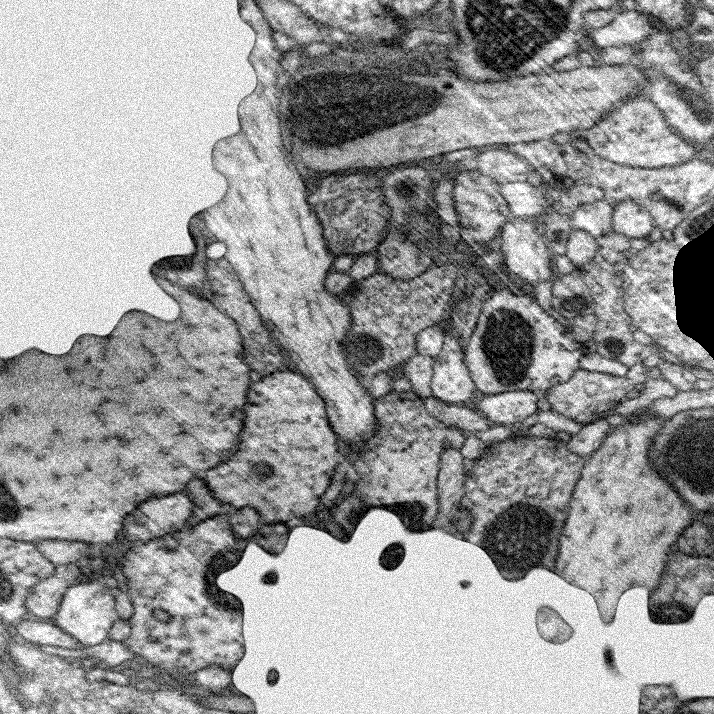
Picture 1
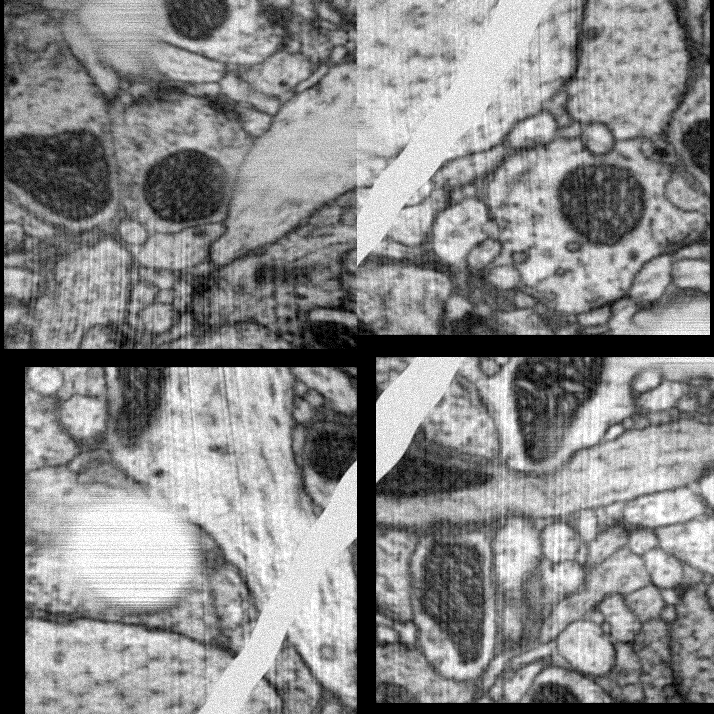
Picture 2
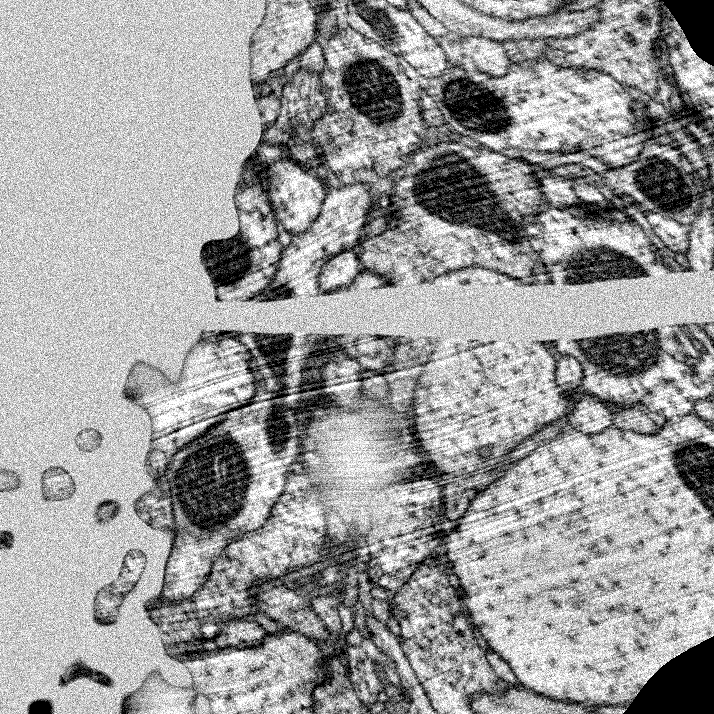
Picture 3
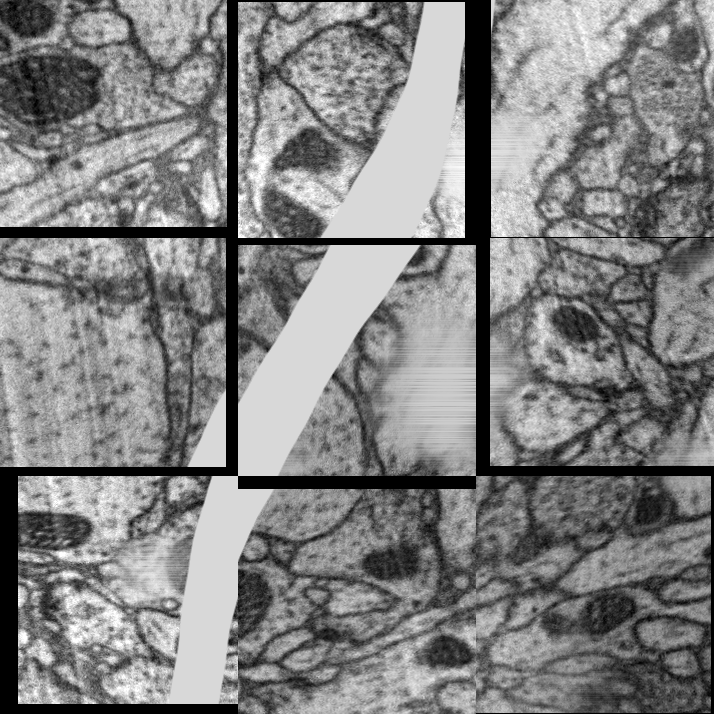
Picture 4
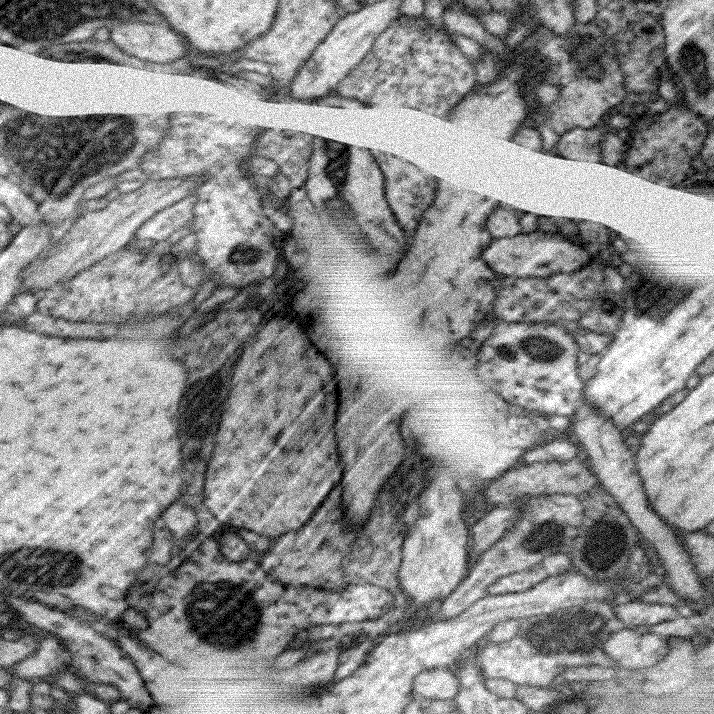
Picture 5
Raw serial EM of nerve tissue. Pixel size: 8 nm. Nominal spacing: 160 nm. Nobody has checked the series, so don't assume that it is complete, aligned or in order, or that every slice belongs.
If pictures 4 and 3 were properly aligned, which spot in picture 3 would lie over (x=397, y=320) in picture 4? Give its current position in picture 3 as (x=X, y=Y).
(x=331, y=411)

